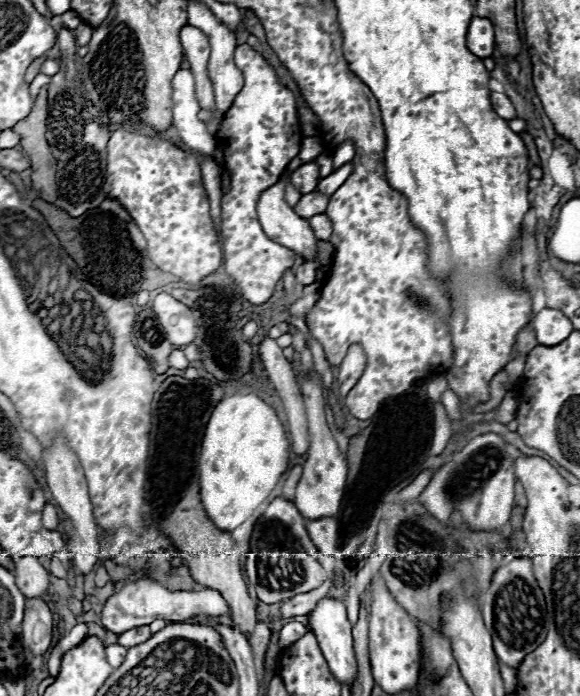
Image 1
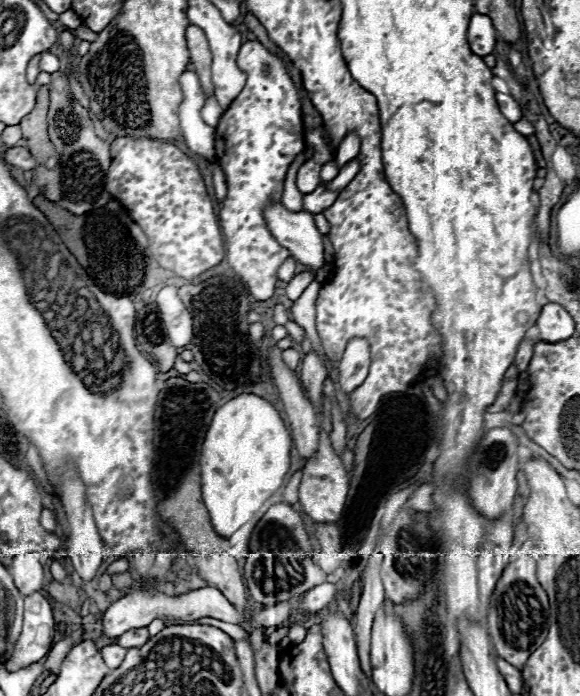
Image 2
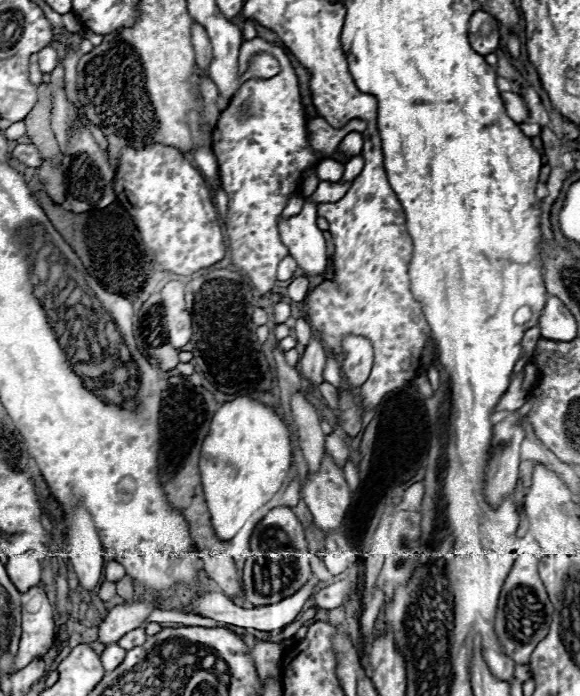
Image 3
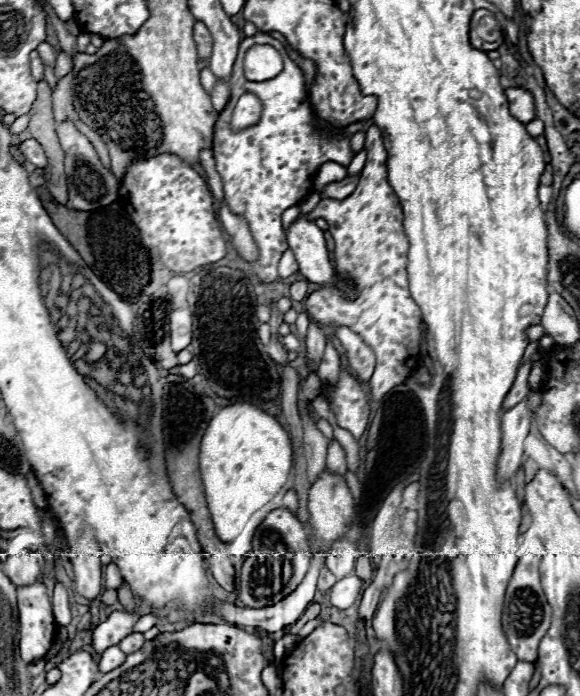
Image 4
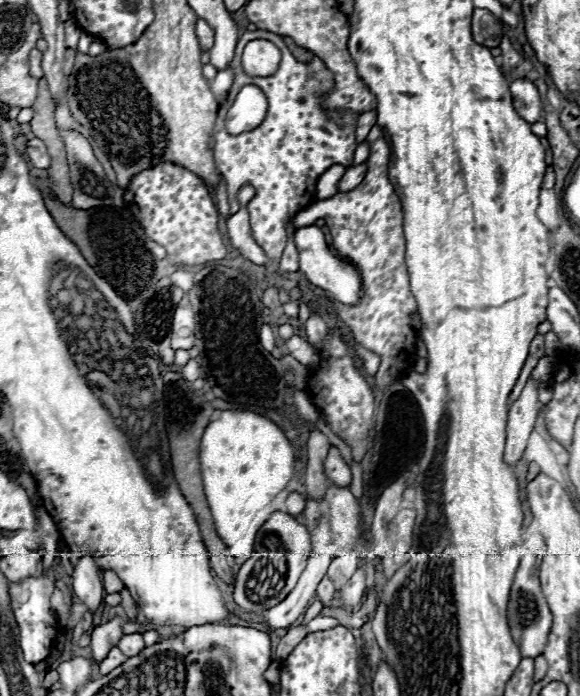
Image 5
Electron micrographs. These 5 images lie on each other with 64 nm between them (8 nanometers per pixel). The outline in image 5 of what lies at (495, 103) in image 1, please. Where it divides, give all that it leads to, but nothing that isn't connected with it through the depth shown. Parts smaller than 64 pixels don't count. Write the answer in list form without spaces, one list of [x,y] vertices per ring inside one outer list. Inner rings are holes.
[[[520,78],[510,84],[510,92],[512,92],[514,110],[520,114],[520,118],[524,118],[530,124],[538,122],[542,118],[542,102],[540,102],[538,90],[532,82]]]

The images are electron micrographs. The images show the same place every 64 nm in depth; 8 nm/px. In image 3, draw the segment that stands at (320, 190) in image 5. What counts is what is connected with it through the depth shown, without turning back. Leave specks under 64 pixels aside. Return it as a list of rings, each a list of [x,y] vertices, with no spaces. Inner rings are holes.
[[[322,160],[318,166],[318,178],[324,182],[338,182],[342,178],[344,164],[338,160]]]

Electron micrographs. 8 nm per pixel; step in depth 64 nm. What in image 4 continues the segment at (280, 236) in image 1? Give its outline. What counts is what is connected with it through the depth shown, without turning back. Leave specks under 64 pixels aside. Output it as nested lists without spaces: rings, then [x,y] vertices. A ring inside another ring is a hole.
[[[312,192],[302,202],[302,214],[292,222],[290,228],[286,228],[286,242],[298,260],[300,272],[308,282],[338,286],[336,270],[330,264],[330,256],[326,250],[324,232],[314,224],[314,220],[306,218],[320,200],[320,194]]]

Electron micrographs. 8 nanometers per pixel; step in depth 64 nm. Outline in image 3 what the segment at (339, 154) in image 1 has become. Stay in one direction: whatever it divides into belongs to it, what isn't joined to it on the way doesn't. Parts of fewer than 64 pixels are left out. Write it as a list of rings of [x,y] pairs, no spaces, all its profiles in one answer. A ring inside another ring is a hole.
[[[346,134],[340,142],[340,152],[344,158],[352,158],[362,152],[362,134]]]

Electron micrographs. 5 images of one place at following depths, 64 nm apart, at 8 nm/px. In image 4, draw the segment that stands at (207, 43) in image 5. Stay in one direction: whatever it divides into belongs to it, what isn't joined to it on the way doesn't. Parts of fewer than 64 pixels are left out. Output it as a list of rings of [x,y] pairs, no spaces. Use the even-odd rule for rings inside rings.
[[[202,22],[194,24],[194,42],[196,42],[196,48],[198,48],[198,58],[208,60],[210,54],[212,54],[212,36]]]

